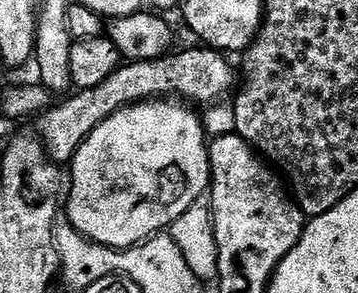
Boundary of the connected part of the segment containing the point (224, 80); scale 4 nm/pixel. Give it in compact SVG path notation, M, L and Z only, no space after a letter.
M197 48L182 49L179 53L171 51L165 57L157 57L151 61L126 61L119 64L118 69L112 71L108 79L104 79L104 83L96 83L96 87L71 92L65 99L51 105L36 121L38 122L36 133L42 146L46 148L47 155L55 165L69 166L73 162L76 151L84 143L84 139L91 137L94 129L104 123L104 119L108 119L114 112L126 105L137 105L151 99L173 97L186 103L193 103L195 106L202 105L201 107L221 102L225 98L222 96L230 88L231 90L235 88L235 66L233 69L226 62L229 60L217 49Z

